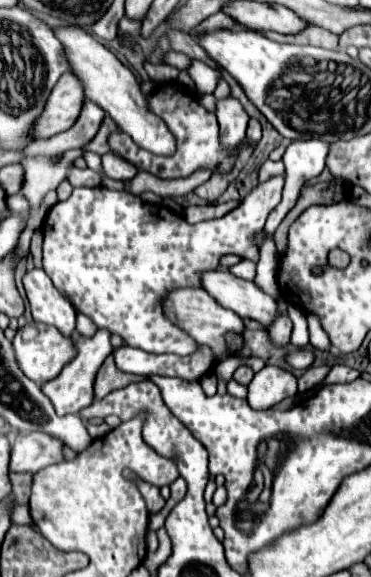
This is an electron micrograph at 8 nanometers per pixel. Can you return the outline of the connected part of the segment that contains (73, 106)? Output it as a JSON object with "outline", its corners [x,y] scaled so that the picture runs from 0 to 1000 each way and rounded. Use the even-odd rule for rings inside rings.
{"outline":[[[199,125],[167,128],[156,146],[146,149],[113,201],[92,215],[97,239],[129,239],[156,229],[183,225],[216,201],[226,184],[226,149],[199,132]]]}

